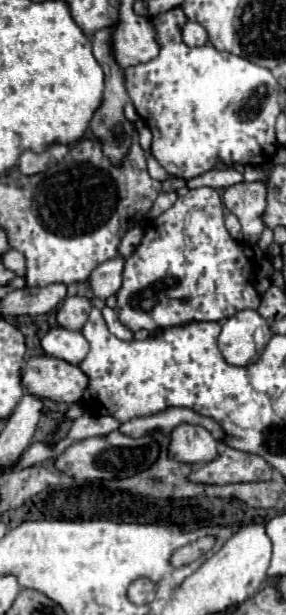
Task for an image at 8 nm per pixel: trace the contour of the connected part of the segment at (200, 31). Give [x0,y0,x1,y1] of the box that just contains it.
[182,21,208,47]

